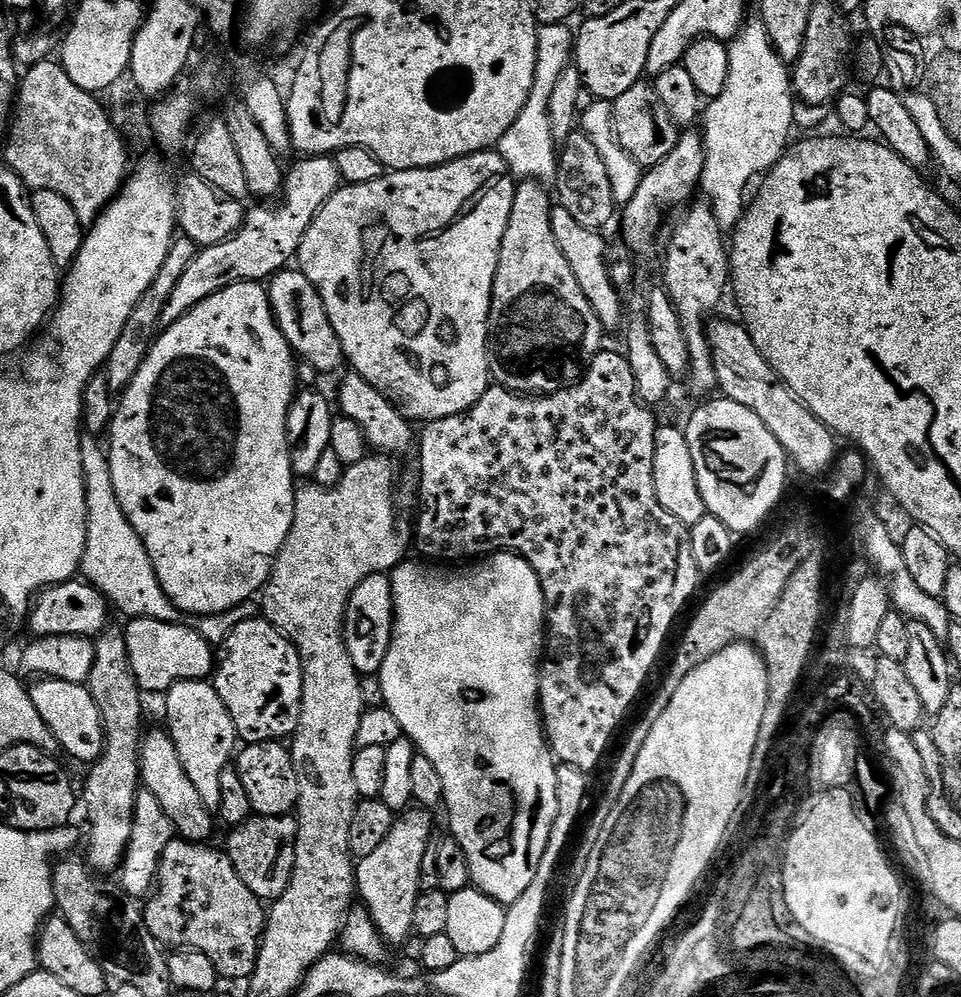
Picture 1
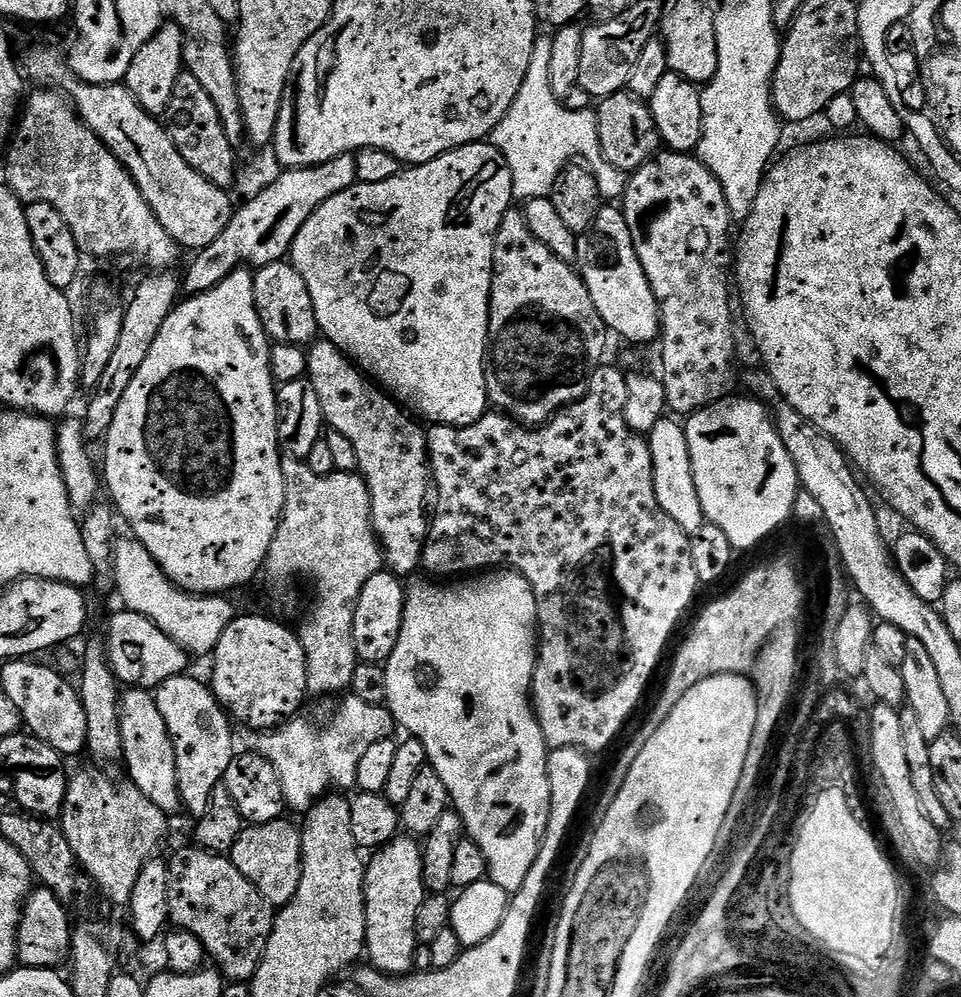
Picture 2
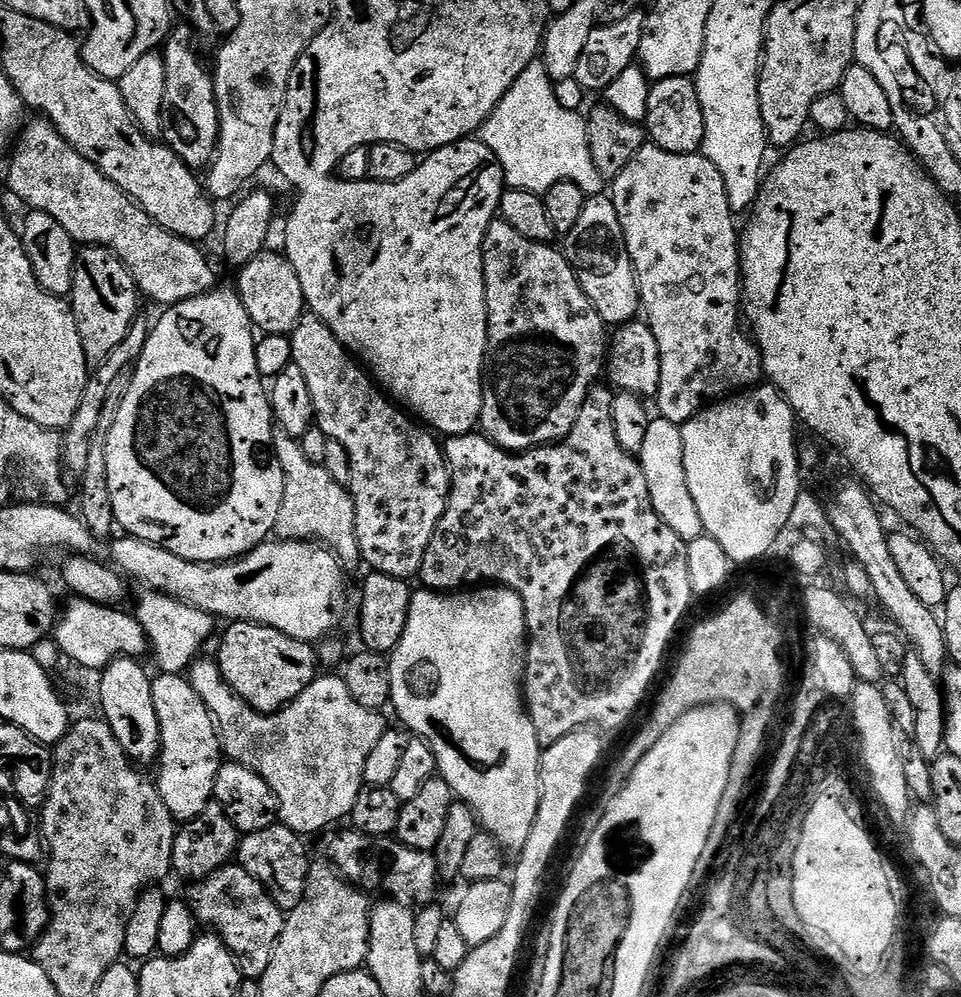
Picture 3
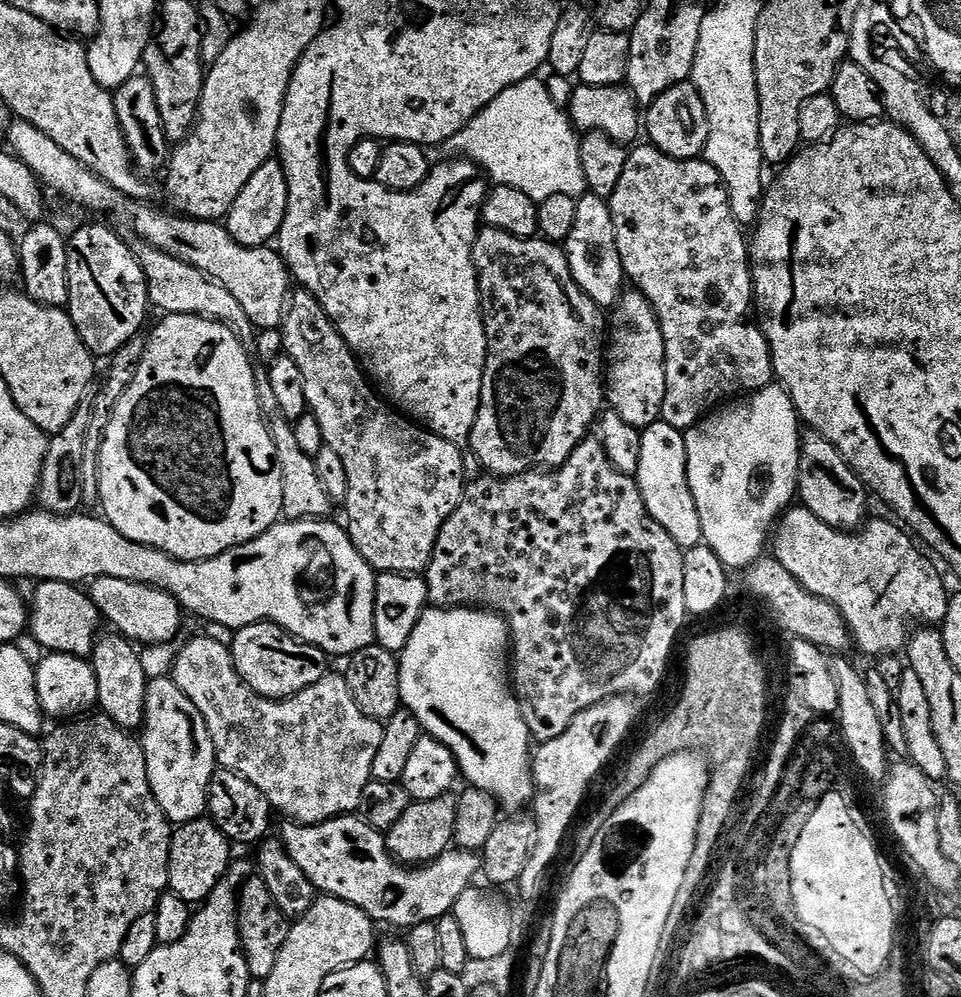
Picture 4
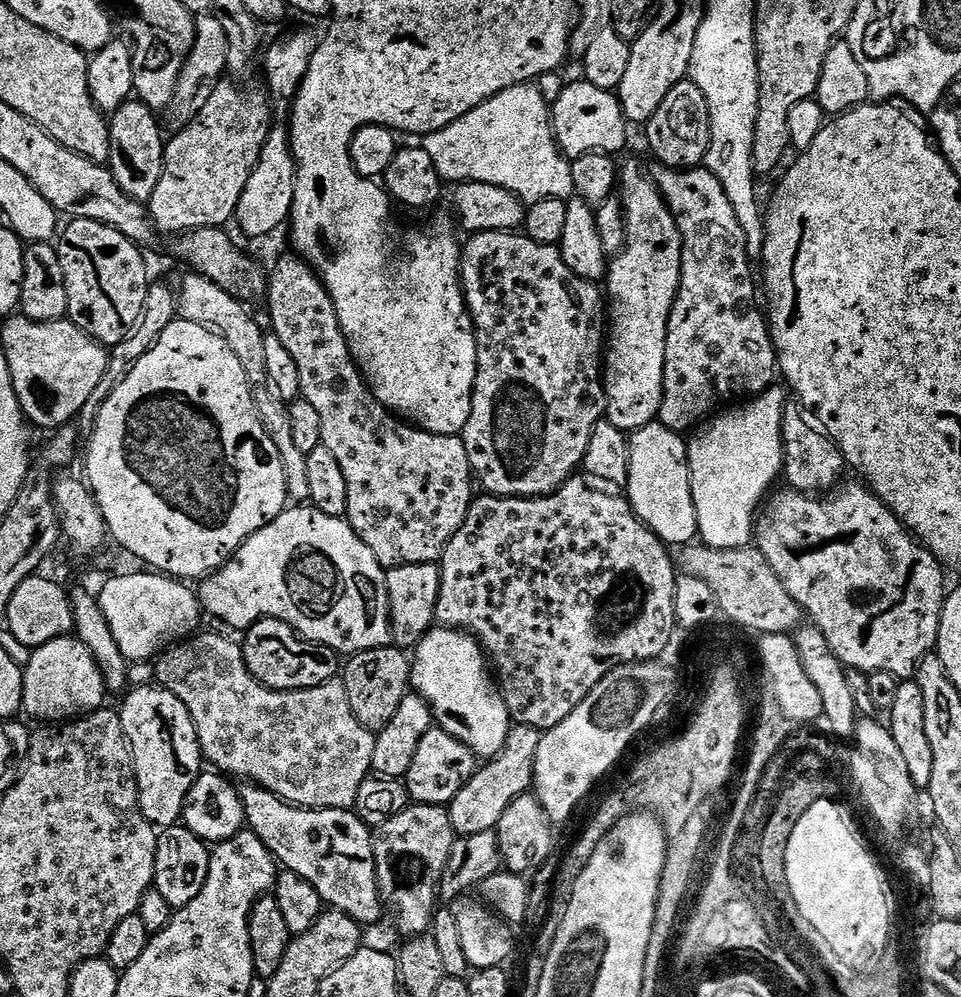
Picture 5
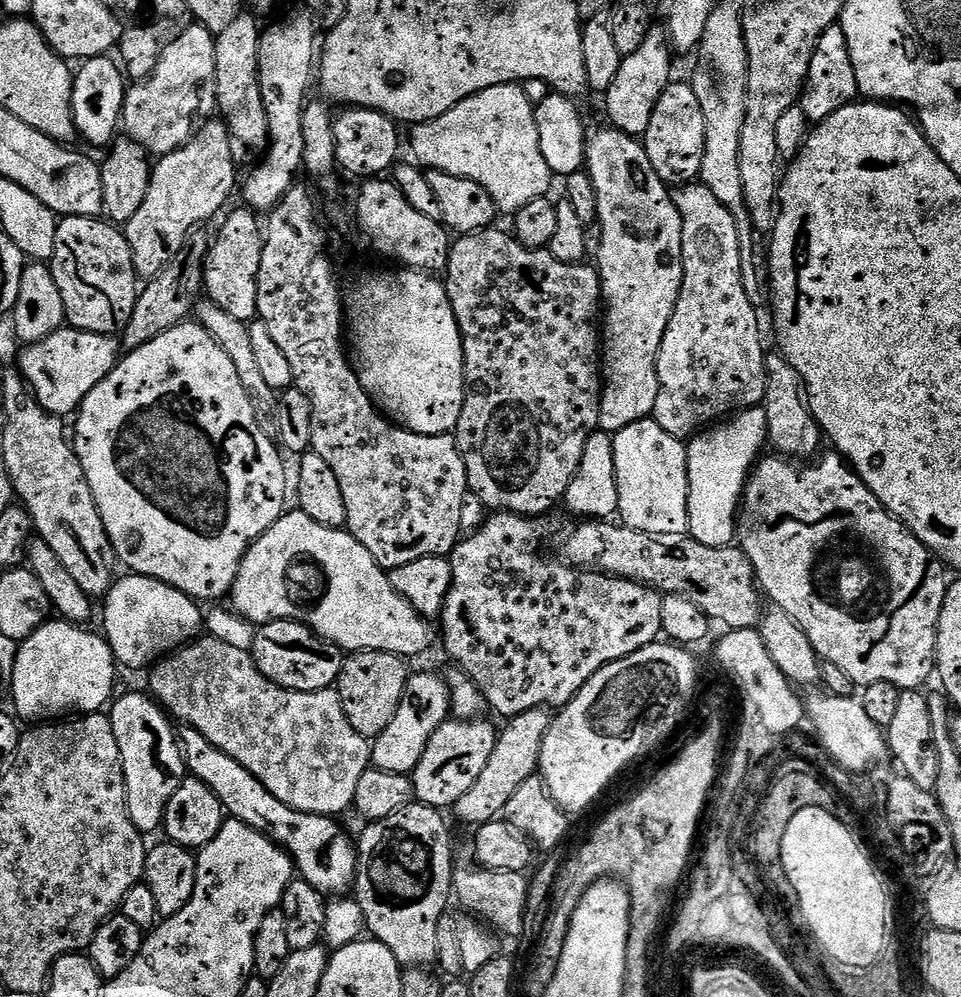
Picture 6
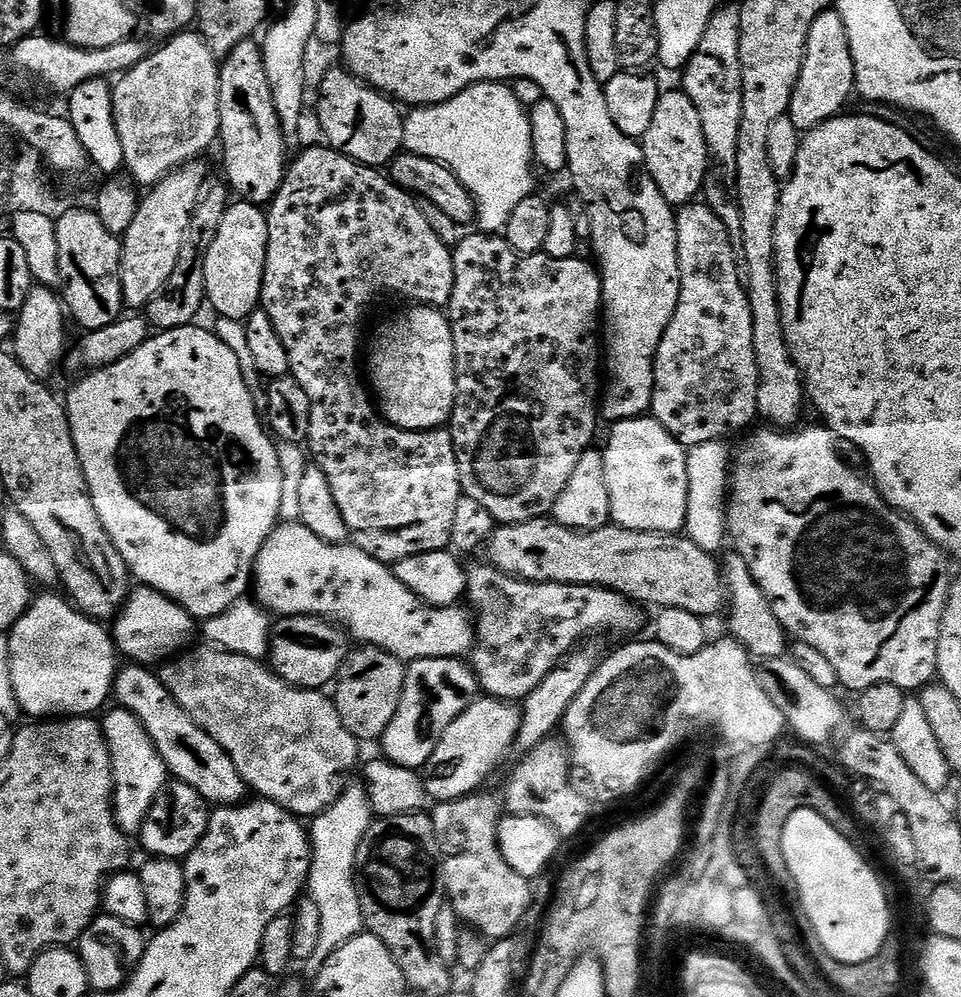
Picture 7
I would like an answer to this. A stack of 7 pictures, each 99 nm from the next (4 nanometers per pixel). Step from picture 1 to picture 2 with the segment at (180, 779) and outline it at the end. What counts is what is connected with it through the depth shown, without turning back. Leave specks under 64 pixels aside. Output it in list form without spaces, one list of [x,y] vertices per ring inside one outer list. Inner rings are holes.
[[[129,687],[120,697],[120,722],[122,736],[122,764],[128,767],[127,779],[132,781],[158,810],[169,814],[181,811],[182,803],[178,790],[178,762],[174,758],[174,742],[158,710],[158,702],[151,691]]]

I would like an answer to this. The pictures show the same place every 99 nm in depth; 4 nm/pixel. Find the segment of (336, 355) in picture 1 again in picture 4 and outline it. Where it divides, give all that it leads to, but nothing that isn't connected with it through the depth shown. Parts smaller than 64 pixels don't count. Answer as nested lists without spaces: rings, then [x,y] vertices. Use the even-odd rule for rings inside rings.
[[[13,119],[8,126],[7,147],[13,156],[17,156],[45,189],[53,188],[62,196],[78,204],[82,208],[90,208],[96,212],[105,212],[108,216],[117,216],[124,224],[129,224],[141,237],[143,243],[152,248],[170,254],[170,258],[185,260],[190,266],[202,270],[210,278],[214,278],[240,303],[246,310],[246,318],[258,330],[279,328],[284,321],[284,310],[288,306],[290,295],[290,273],[286,262],[275,247],[247,248],[229,234],[223,223],[214,220],[193,220],[175,211],[159,212],[151,208],[151,203],[132,200],[126,194],[114,190],[110,182],[98,178],[78,158],[70,158],[58,142],[46,138],[42,130],[30,126],[30,122]]]

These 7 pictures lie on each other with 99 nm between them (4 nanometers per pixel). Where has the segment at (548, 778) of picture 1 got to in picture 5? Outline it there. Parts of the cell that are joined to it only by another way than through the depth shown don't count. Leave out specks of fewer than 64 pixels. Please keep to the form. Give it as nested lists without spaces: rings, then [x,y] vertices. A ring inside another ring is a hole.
[[[433,627],[432,631],[422,637],[414,649],[412,661],[411,687],[432,708],[432,719],[446,734],[458,738],[478,758],[497,756],[504,748],[508,731],[514,727],[514,721],[508,715],[508,707],[504,695],[500,693],[497,681],[490,671],[489,661],[484,649],[476,641],[476,637],[460,631],[459,628]]]

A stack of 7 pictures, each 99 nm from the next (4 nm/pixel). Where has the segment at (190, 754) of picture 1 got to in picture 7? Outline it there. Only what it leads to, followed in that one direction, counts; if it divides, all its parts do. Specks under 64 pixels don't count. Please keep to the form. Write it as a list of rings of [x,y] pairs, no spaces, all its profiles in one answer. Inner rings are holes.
[[[119,706],[113,709],[113,712],[102,720],[114,770],[112,808],[116,812],[116,821],[120,829],[125,834],[136,834],[139,833],[142,822],[146,822],[146,814],[150,814],[154,798],[158,798],[165,784],[169,783],[170,773],[162,754],[158,754],[140,719]]]

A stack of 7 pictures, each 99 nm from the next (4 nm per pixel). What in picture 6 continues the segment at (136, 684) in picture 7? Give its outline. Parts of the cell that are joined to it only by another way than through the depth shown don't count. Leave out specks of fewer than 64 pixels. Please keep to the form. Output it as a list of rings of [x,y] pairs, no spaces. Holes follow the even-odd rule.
[[[184,726],[179,729],[178,739],[184,749],[184,762],[187,771],[195,779],[206,782],[214,794],[222,802],[225,813],[233,820],[241,820],[246,826],[258,830],[263,836],[268,836],[280,845],[292,858],[299,879],[310,882],[320,892],[325,894],[344,894],[356,882],[356,866],[358,863],[358,848],[352,840],[336,825],[331,816],[306,814],[286,806],[286,802],[278,802],[246,766],[234,762],[230,754],[218,750],[198,730]]]

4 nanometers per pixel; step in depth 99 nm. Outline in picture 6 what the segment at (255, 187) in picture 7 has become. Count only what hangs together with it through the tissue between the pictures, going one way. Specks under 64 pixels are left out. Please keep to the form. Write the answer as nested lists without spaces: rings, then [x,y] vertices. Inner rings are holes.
[[[241,14],[216,36],[216,107],[233,145],[241,153],[259,157],[268,149],[268,123],[258,66],[262,28],[256,23],[255,15]]]

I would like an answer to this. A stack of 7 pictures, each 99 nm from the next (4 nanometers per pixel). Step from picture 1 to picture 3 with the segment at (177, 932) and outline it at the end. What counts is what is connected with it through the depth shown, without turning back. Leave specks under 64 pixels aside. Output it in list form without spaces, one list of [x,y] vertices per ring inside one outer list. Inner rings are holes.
[[[229,862],[204,880],[197,880],[186,895],[193,915],[201,925],[212,924],[211,931],[238,958],[241,977],[259,980],[270,966],[270,958],[276,949],[278,938],[284,929],[286,913],[274,902],[274,898],[243,868],[239,862]]]

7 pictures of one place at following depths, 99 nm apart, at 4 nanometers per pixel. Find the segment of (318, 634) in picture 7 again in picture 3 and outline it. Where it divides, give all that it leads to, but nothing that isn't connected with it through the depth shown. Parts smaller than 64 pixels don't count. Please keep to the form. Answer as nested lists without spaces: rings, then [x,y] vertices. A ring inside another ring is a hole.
[[[232,622],[220,640],[222,678],[256,712],[279,712],[309,688],[318,675],[318,652],[311,643],[295,640],[265,624]]]

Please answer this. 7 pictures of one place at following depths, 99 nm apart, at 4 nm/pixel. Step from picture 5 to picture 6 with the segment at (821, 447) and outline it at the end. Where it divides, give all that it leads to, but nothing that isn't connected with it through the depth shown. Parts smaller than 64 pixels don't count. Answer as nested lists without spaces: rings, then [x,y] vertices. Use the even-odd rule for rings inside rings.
[[[783,354],[775,355],[769,355],[766,359],[768,381],[762,405],[768,426],[768,444],[776,447],[773,449],[785,458],[808,462],[821,451],[821,449],[819,450],[820,440],[822,441],[820,423],[816,421],[812,416],[812,411],[808,408],[798,370],[794,370],[794,366],[790,366],[790,362]]]

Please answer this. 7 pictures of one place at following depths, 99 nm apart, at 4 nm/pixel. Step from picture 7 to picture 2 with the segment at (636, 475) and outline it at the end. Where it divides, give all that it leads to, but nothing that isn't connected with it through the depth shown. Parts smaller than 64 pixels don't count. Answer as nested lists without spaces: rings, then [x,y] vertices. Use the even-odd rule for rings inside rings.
[[[665,418],[654,426],[652,432],[647,433],[646,439],[654,462],[654,494],[658,494],[658,506],[662,506],[662,510],[666,510],[666,514],[670,514],[670,518],[674,518],[684,532],[697,532],[706,521],[702,502],[698,498],[698,486],[694,486],[694,470],[684,424]]]

